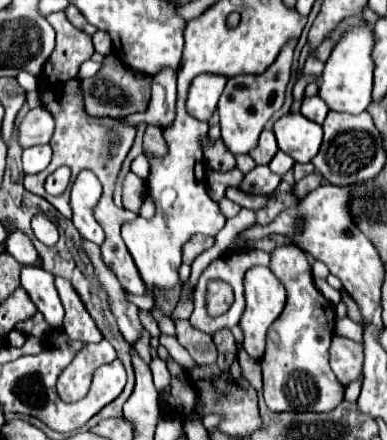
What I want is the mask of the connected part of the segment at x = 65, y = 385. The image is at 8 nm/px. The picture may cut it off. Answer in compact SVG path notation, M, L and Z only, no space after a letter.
M107 340L85 344L85 348L79 350L79 356L73 358L73 362L61 372L57 380L59 398L63 402L81 400L89 392L95 368L113 362L115 358L117 358L115 348Z

